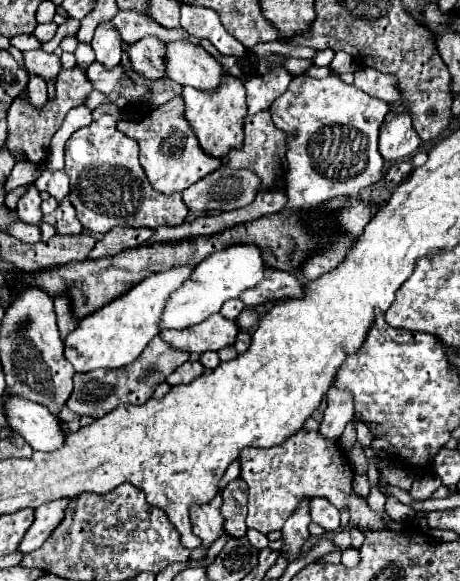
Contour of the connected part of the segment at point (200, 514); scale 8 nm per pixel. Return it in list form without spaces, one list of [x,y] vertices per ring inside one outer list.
[[[216,495],[210,503],[196,505],[190,509],[190,523],[192,523],[192,533],[202,539],[202,547],[192,551],[190,559],[198,561],[206,555],[208,547],[212,541],[216,541],[224,533],[224,519],[220,513],[222,507],[222,497]]]

